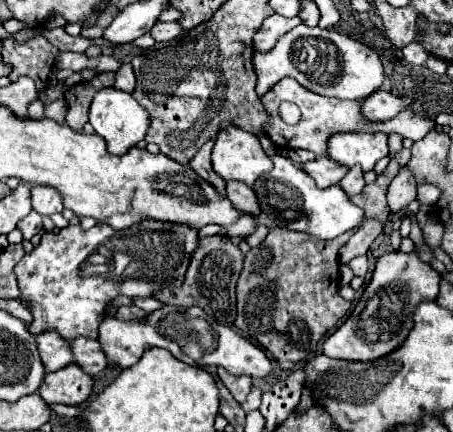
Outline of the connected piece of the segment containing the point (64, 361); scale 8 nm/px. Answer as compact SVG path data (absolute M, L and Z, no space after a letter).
M57 332L39 334L37 344L39 344L41 360L43 360L47 372L55 372L73 362L71 344L65 338L61 338Z

